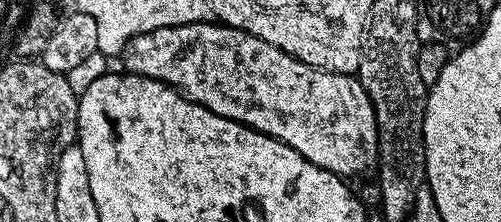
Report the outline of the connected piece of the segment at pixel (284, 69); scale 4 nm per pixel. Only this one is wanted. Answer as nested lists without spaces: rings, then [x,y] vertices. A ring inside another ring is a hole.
[[[220,21],[209,22],[184,23],[141,32],[129,40],[119,56],[120,62],[125,62],[124,70],[176,87],[186,99],[211,109],[211,113],[245,123],[272,139],[289,144],[322,171],[350,177],[378,166],[375,109],[357,75],[340,75],[312,67],[243,29],[226,27]]]

